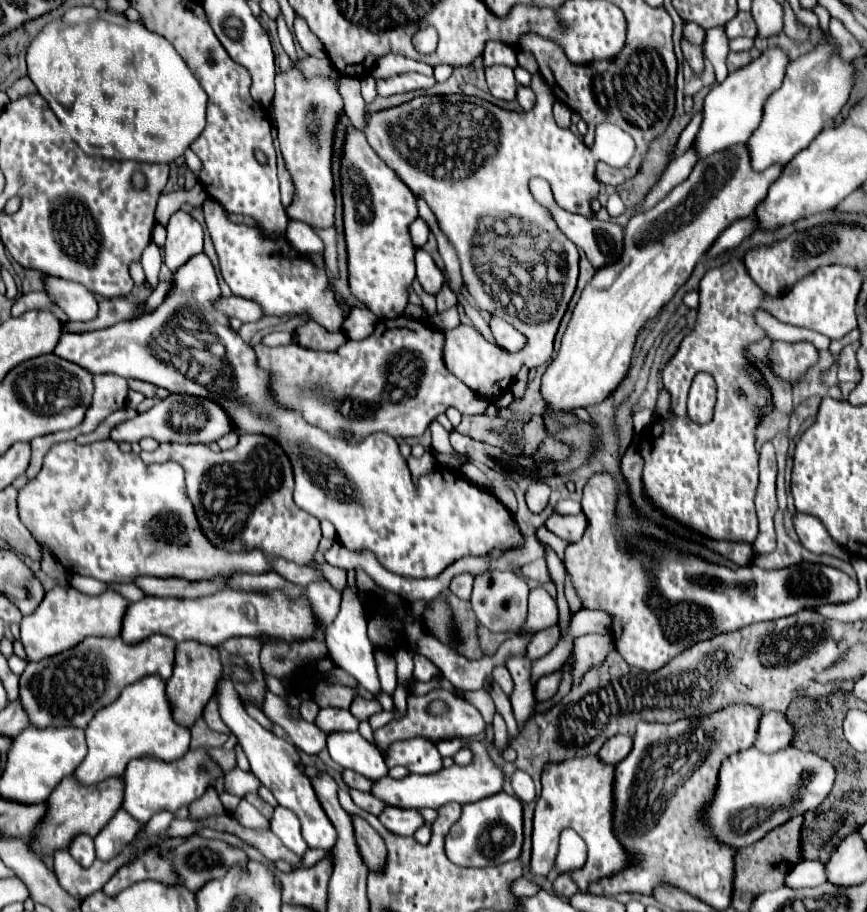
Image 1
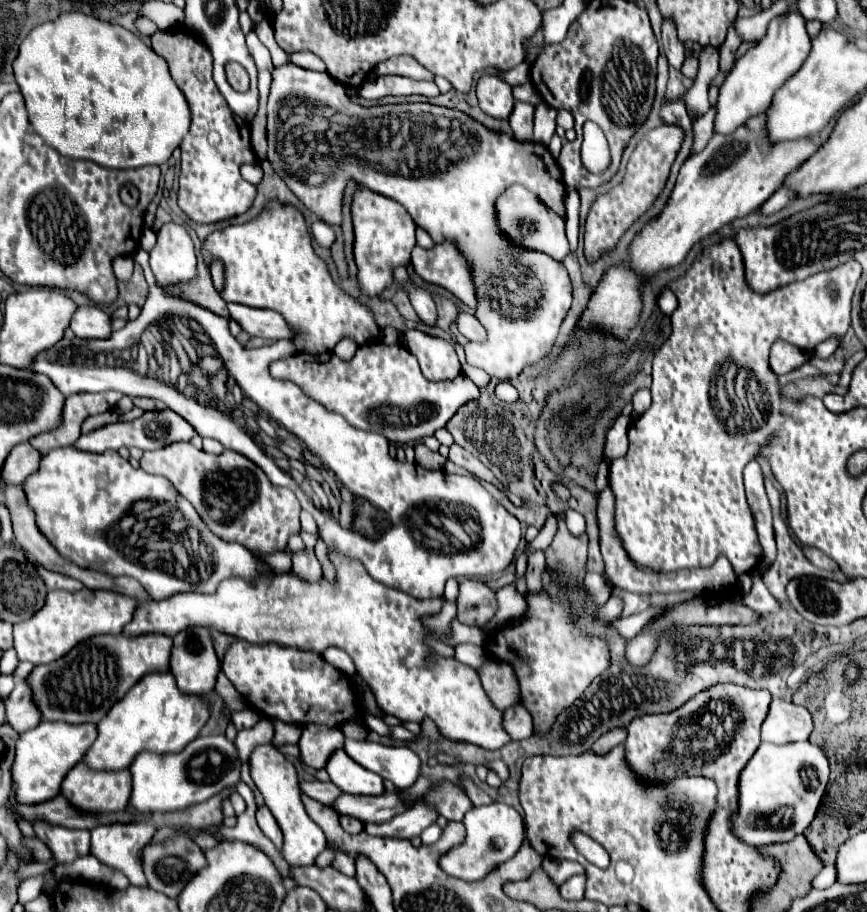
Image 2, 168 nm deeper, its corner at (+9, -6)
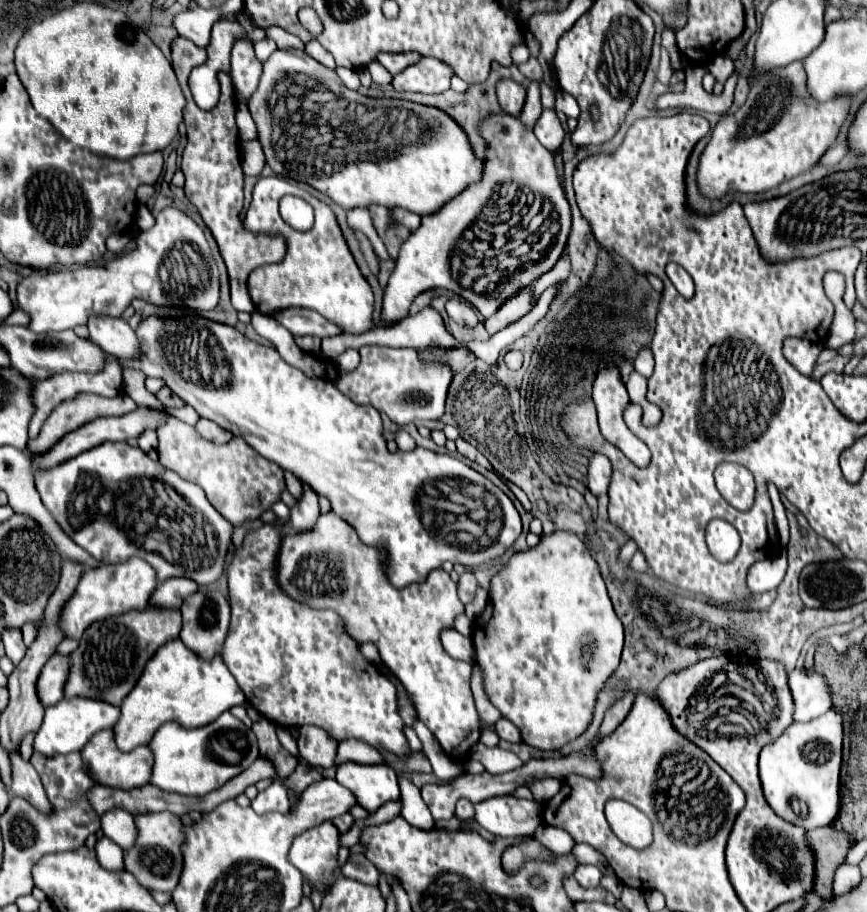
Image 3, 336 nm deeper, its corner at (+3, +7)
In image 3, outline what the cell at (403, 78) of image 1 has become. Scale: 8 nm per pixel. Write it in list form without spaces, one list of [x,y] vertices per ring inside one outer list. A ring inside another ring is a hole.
[[[423,57],[419,63],[395,75],[393,87],[397,91],[413,91],[413,93],[443,93],[449,89],[449,81],[453,75],[455,71],[447,63]]]

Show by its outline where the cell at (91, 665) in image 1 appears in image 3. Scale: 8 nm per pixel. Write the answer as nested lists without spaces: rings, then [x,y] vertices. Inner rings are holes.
[[[147,607],[143,611],[129,611],[119,617],[109,617],[93,623],[81,637],[81,645],[71,653],[69,681],[65,685],[65,697],[87,697],[107,701],[115,707],[121,705],[125,695],[135,687],[145,663],[155,651],[171,639],[177,639],[181,631],[181,611]]]

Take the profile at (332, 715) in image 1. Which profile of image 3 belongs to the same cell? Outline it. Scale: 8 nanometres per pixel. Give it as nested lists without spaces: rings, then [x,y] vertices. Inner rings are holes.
[[[301,727],[297,747],[301,761],[311,767],[333,767],[337,743],[319,727]]]

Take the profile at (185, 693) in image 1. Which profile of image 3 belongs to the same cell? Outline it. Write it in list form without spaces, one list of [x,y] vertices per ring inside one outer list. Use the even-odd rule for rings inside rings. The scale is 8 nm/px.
[[[201,585],[197,593],[185,599],[185,603],[181,605],[181,613],[183,613],[183,629],[179,635],[181,641],[203,659],[211,659],[215,653],[221,653],[229,629],[231,607],[227,597],[217,589],[217,585]]]

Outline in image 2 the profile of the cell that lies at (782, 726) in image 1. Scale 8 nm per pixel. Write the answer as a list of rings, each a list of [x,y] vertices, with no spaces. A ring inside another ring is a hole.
[[[775,698],[761,728],[761,742],[793,744],[807,740],[811,730],[813,722],[805,706],[795,706],[791,702]]]

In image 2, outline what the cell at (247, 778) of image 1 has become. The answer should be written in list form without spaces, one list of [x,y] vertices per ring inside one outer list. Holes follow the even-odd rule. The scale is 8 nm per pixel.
[[[115,822],[115,824],[95,826],[91,830],[91,854],[101,864],[121,870],[131,880],[133,886],[147,886],[147,880],[145,880],[145,874],[143,874],[143,868],[139,862],[139,850],[151,840],[155,830],[157,830],[155,824],[151,824],[151,822],[131,822],[131,824]]]

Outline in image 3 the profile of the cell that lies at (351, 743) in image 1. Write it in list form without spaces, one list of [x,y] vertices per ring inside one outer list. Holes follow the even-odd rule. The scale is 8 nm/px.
[[[343,763],[337,767],[335,779],[347,787],[355,795],[357,805],[369,813],[375,813],[389,801],[401,799],[397,773],[387,765]]]

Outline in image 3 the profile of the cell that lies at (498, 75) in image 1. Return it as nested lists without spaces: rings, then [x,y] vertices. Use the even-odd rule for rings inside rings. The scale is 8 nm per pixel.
[[[501,79],[497,85],[497,97],[499,97],[499,105],[505,113],[509,115],[519,115],[525,103],[525,87],[511,81],[511,79]]]

